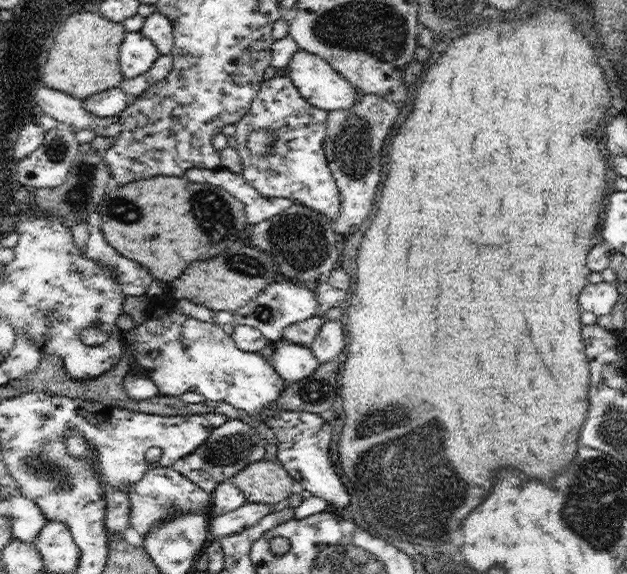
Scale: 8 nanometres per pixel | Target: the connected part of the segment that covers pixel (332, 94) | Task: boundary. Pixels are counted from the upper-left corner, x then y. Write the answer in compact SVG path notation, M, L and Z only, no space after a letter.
M299 49L293 53L287 65L287 73L294 85L299 89L300 95L312 105L325 109L327 112L350 109L362 94L352 84L344 79L325 59Z

